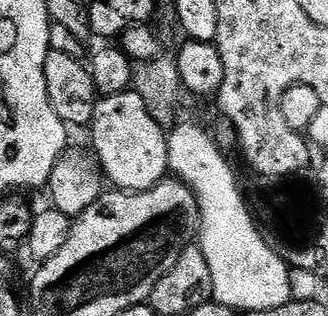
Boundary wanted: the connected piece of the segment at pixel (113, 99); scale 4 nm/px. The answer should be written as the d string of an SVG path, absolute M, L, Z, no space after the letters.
M134 89L105 95L95 105L95 118L89 124L91 143L106 182L121 191L148 191L169 175L168 132L145 109L145 101Z

